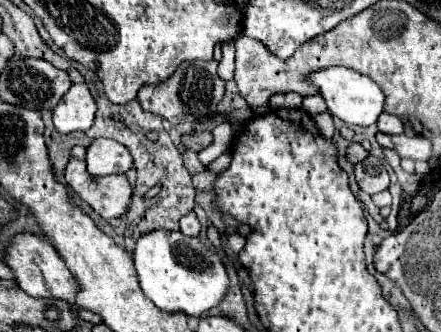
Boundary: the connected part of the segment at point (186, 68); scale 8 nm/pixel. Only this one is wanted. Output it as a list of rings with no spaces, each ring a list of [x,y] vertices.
[[[184,61],[166,81],[156,85],[144,85],[138,91],[138,101],[144,111],[156,113],[168,119],[172,125],[190,121],[190,123],[204,123],[216,115],[216,105],[224,95],[224,81],[216,73],[218,63],[212,61]]]

